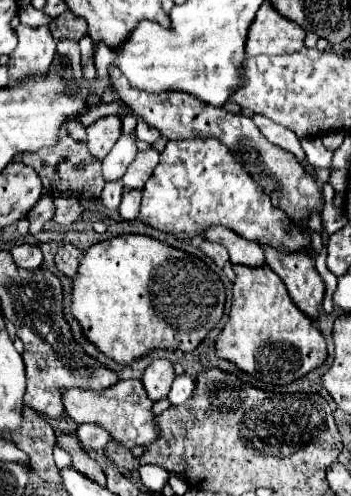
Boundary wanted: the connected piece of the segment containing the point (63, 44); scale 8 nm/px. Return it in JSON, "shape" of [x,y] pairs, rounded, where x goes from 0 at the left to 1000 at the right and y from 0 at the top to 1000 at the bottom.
{"shape":[[[177,79],[171,87],[162,87],[160,103],[165,111],[188,111],[188,115],[199,115],[199,123],[205,123],[211,135],[228,131],[228,95],[222,95],[217,83]]]}

